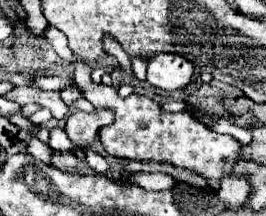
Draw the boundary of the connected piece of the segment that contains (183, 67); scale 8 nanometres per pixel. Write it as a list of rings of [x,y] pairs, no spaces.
[[[159,52],[153,54],[147,62],[147,82],[171,92],[177,88],[185,88],[191,82],[193,70],[195,66],[187,58],[179,54]]]

